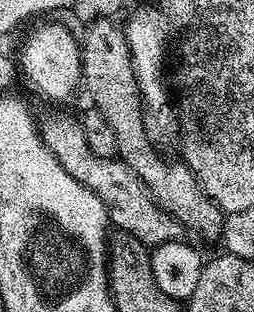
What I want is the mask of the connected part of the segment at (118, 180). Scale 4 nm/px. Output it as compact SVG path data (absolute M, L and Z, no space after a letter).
M48 112L39 117L38 127L42 142L62 162L62 170L74 178L74 182L82 182L86 190L90 190L106 206L109 225L113 229L138 238L145 246L165 244L171 240L179 240L182 236L182 225L166 210L162 210L152 201L152 195L143 182L130 170L130 166L116 156L98 158L94 150L90 150L90 142L86 142L83 123L64 112Z

